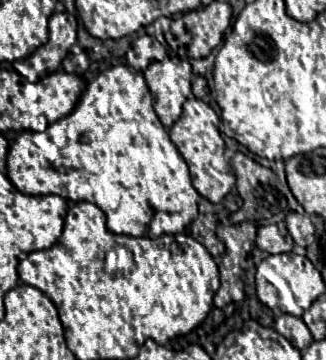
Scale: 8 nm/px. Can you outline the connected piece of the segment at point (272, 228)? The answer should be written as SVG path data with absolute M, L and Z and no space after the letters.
M285 222L269 224L257 230L257 246L269 254L289 253L293 249L293 238L288 233Z

